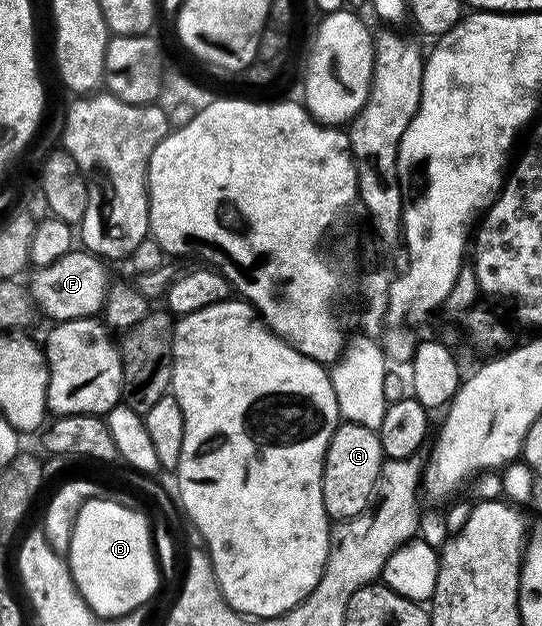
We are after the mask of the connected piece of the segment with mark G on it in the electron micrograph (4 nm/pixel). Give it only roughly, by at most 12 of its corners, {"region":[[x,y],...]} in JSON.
{"region":[[344,421],[323,461],[332,520],[373,501],[385,455],[376,431]]}

